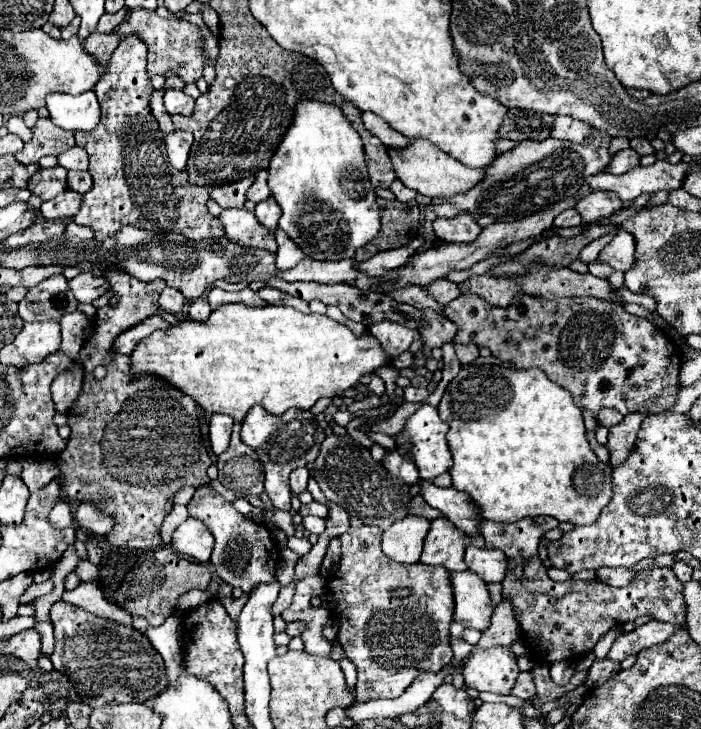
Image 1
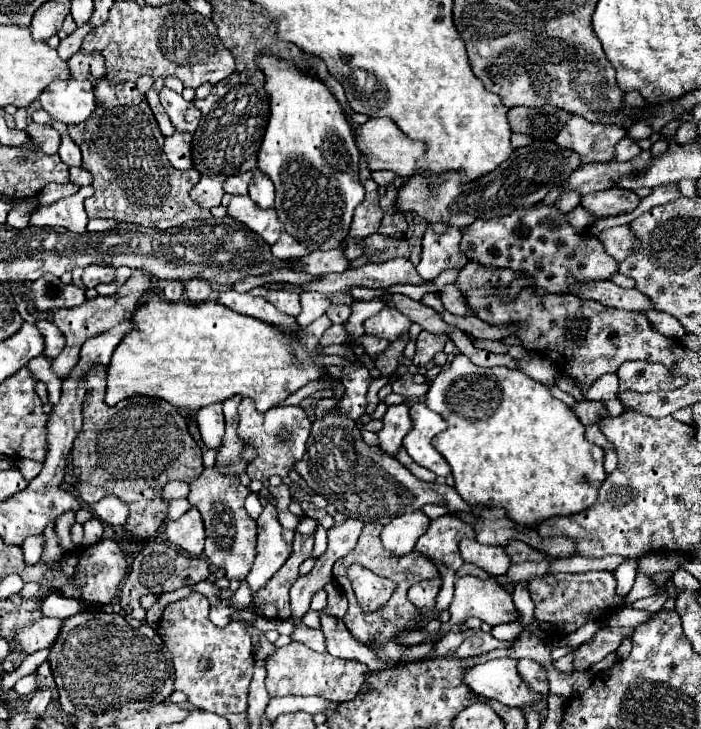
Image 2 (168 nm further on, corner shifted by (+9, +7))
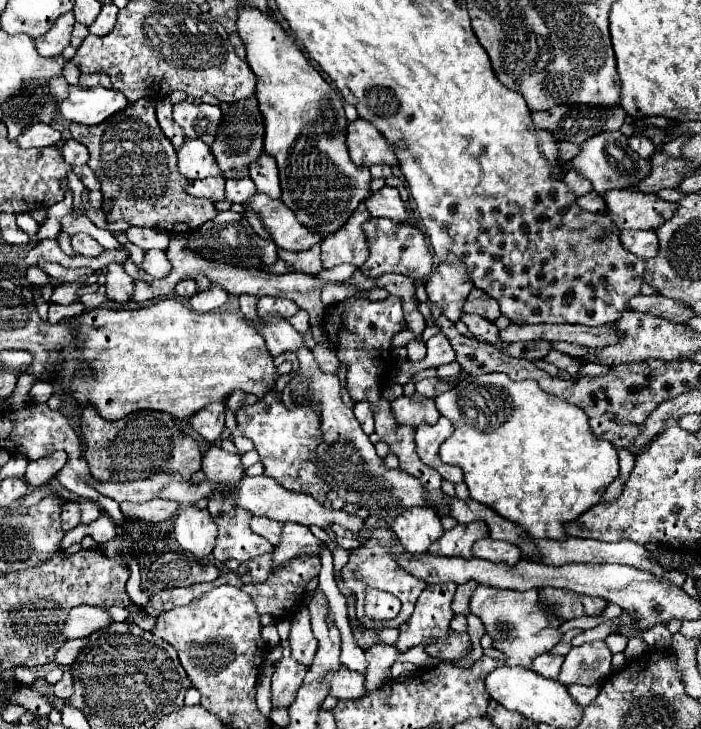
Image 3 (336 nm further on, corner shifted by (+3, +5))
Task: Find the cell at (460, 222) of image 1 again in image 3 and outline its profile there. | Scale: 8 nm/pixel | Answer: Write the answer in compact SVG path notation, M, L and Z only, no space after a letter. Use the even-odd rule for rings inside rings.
M447 259L435 273L429 275L429 279L425 281L425 289L429 301L435 303L449 321L457 323L463 315L463 303L473 285L469 283L465 267L461 267L461 261Z

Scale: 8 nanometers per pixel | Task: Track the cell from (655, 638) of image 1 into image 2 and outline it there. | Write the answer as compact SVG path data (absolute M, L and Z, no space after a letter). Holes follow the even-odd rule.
M603 627L597 631L593 641L583 643L575 651L575 661L573 669L577 671L587 671L589 665L605 659L609 653L615 653L617 647L621 645L623 639L631 639L633 629L631 627Z

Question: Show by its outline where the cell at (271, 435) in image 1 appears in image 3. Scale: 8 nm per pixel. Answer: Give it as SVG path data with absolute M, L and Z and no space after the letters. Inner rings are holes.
M269 391L255 405L245 405L235 415L237 427L241 433L253 441L255 451L259 453L259 461L265 467L265 475L277 479L285 489L313 495L319 503L325 503L329 485L317 475L317 445L323 441L319 419L309 407L293 407L287 409L279 401L277 391Z

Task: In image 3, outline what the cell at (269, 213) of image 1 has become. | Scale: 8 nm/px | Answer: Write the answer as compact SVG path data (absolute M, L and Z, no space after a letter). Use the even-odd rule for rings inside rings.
M263 151L263 155L251 163L249 167L249 177L257 185L259 193L265 193L269 197L281 197L279 189L279 173L277 173L277 163L271 155Z

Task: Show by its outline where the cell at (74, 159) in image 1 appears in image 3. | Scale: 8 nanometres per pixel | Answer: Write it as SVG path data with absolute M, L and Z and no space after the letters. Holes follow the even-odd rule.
M71 139L71 141L65 141L63 145L63 159L69 163L69 165L85 165L87 159L89 159L89 151L83 143Z

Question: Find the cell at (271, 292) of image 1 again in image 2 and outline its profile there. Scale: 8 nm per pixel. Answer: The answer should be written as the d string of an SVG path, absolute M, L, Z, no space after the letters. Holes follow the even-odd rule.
M255 287L251 289L255 295L271 301L279 311L297 317L301 311L301 303L299 303L299 293L295 291L285 291L285 289L269 289L269 287Z

